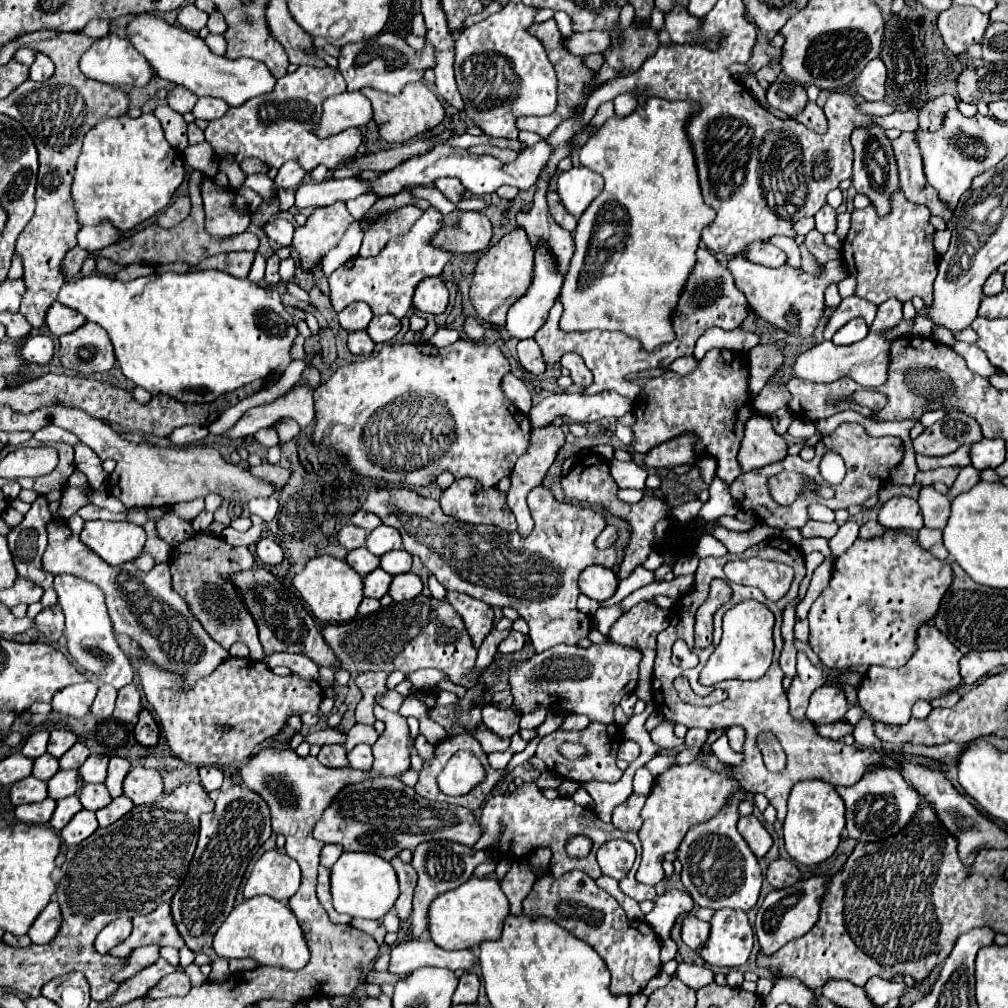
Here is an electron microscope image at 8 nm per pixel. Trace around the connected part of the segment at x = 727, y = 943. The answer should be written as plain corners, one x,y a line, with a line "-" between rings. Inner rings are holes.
719,909
711,917
711,931
697,955
715,967
741,967
753,949
755,935
745,913

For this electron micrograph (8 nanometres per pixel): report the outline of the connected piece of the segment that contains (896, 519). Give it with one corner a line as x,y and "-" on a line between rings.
891,497
879,507
877,521
885,529
921,529
923,517
919,503
911,497

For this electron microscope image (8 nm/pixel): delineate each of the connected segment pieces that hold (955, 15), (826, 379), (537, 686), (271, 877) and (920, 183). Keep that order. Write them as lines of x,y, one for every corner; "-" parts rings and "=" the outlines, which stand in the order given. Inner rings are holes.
951,5
937,19
939,33
947,49
953,51
955,55
963,53
969,45
979,43
983,39
987,23
989,17
979,9
959,7
959,5
=
903,319
899,325
895,325
893,329
885,331
885,333
869,333
865,339
861,339
859,343
853,343
849,347
837,347
831,341
823,341
819,345
813,345
811,349
807,349
805,353
801,353
795,361
793,373
799,379
809,379
815,383
831,383
837,381
841,377
851,377
853,381
857,381
863,387
869,389
877,389
887,381
887,369
889,369
889,347
893,341
907,337
913,329
913,319
907,321
=
605,641
601,645
589,645
581,649
577,645
557,645
543,651
529,661
511,667
509,683
515,695
515,707
519,713
529,713
539,707
563,713
585,713
591,721
613,723
613,711
621,701
623,689
637,683
641,651
633,647
621,647
=
265,851
261,859
255,863
243,895
245,899
257,897
257,895
269,895
277,901
287,901
297,893
301,883
301,871
299,865
285,853
279,851
=
901,133
901,137
893,141
893,151
899,165
903,195
913,203
927,205
933,215
943,217
949,225
953,211
949,211
949,205
945,205
937,191
925,181
925,173
921,169
921,153
917,149
917,141
913,141
913,133

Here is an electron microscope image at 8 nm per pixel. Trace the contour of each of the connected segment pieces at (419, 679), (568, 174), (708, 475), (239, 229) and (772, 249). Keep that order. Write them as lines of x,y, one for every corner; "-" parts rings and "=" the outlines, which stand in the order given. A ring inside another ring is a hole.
420,669
406,677
417,690
432,689
443,680
448,679
447,675
437,669
=
583,165
563,171
557,179
557,193
565,209
573,217
579,217
589,207
589,203
601,193
601,189
603,189
601,175
=
699,457
695,465
699,467
699,473
701,473
703,481
705,481
707,485
711,485
711,479
713,479
713,471
715,471
715,463
713,463
713,457
=
211,177
201,179
201,197
207,213
207,231
215,237
231,237
243,233
251,223
251,213
233,207
233,189
217,187
=
753,241
741,253
743,253
745,259
749,259
753,263
759,263
759,265
765,265
765,267
785,265
785,253
779,247
767,243
767,241

